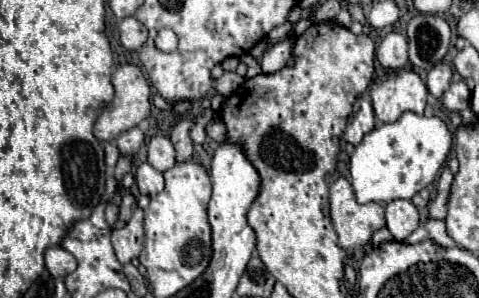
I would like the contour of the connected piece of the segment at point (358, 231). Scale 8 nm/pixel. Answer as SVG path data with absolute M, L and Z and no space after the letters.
M339 177L329 187L331 221L339 235L341 249L357 249L369 243L371 235L385 227L385 211L379 203L361 205L355 201L353 187L345 177Z

